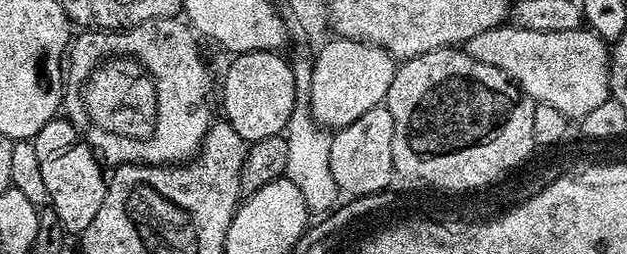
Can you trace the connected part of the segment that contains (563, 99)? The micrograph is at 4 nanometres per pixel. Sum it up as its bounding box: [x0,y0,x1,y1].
[465,23,611,119]

